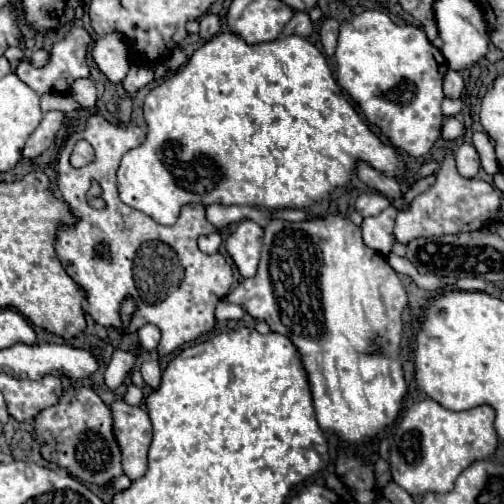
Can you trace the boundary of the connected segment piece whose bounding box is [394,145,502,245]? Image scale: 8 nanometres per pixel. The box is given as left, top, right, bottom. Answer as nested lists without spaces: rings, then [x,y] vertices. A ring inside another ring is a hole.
[[[450,145],[446,149],[446,157],[442,161],[440,171],[436,173],[436,183],[422,195],[418,195],[406,209],[402,209],[396,217],[396,227],[394,227],[394,237],[396,241],[408,245],[416,237],[444,237],[450,233],[460,233],[460,231],[478,231],[486,225],[496,221],[498,209],[500,209],[500,199],[502,193],[492,187],[486,181],[476,181],[476,179],[464,179],[456,171],[456,163],[450,151]]]

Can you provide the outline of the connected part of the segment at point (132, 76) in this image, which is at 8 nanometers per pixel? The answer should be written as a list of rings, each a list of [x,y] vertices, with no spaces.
[[[132,65],[126,79],[122,81],[122,89],[126,93],[136,93],[140,87],[154,81],[154,71],[146,65]]]

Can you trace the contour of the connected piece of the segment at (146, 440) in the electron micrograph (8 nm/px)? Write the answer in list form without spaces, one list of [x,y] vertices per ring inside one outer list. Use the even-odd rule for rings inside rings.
[[[116,399],[110,405],[112,411],[112,433],[116,435],[118,447],[122,451],[122,469],[134,481],[146,473],[146,453],[152,441],[152,425],[148,413],[142,407],[126,405]]]

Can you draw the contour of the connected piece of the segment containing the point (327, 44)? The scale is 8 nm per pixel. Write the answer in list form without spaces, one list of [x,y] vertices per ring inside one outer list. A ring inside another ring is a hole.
[[[324,19],[322,27],[320,27],[320,41],[322,41],[322,47],[326,51],[328,57],[334,55],[336,51],[336,43],[338,43],[338,21],[334,19]]]

